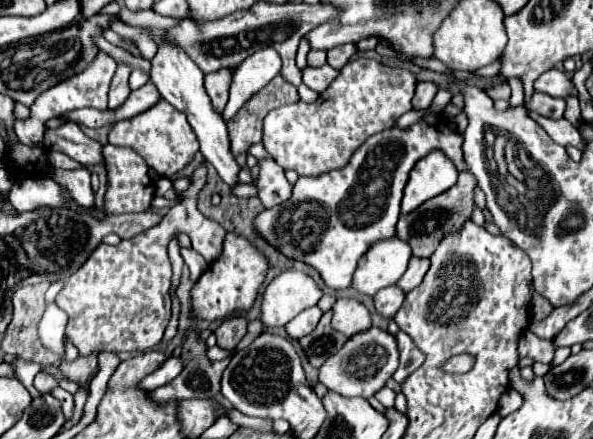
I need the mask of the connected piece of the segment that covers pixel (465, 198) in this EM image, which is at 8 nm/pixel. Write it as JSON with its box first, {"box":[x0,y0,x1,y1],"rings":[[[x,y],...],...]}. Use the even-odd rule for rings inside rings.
{"box":[396,172,476,258],"rings":[[[460,172],[460,178],[452,188],[448,188],[446,192],[442,192],[440,196],[436,196],[432,200],[426,200],[416,210],[400,216],[400,220],[396,224],[396,236],[410,244],[412,256],[428,258],[436,250],[436,244],[440,244],[444,234],[458,232],[462,228],[464,220],[468,220],[472,214],[472,206],[474,206],[472,190],[474,190],[474,186],[476,186],[476,178],[470,172]]]}

